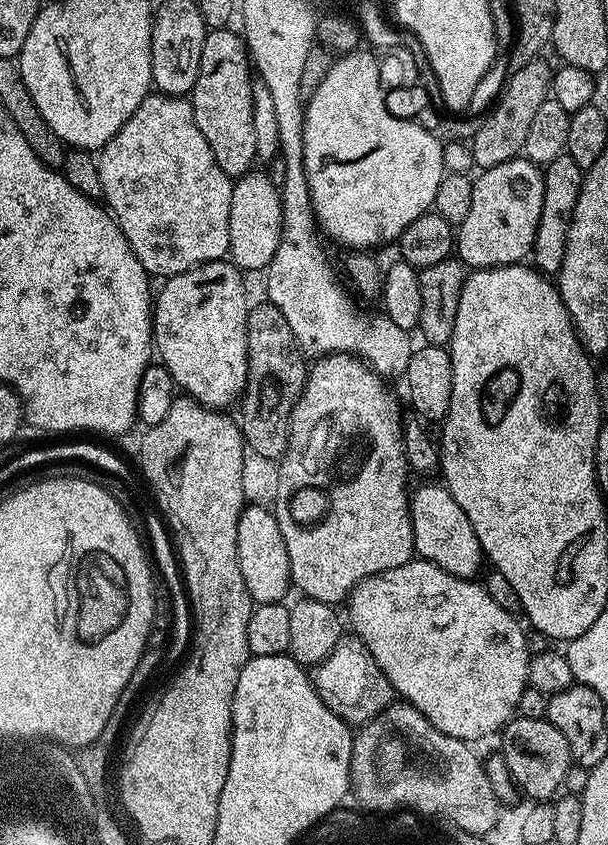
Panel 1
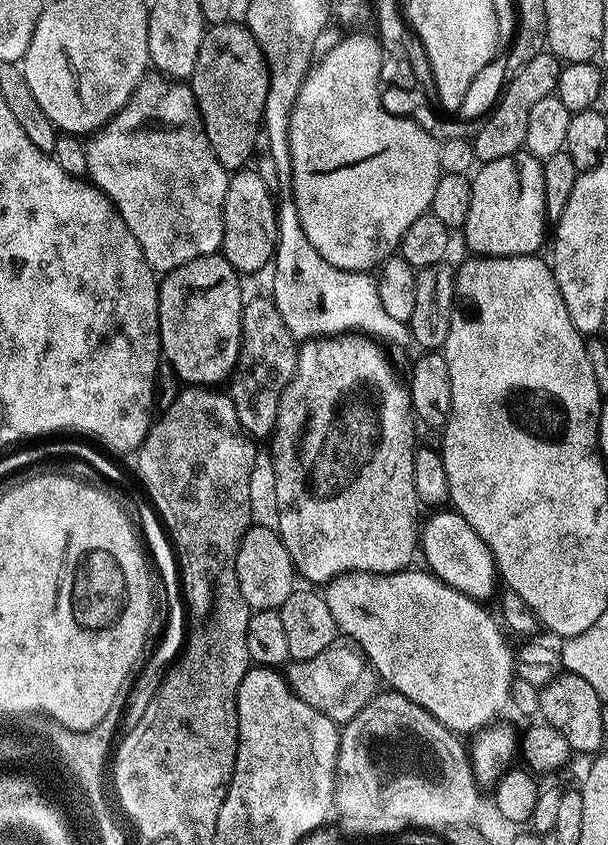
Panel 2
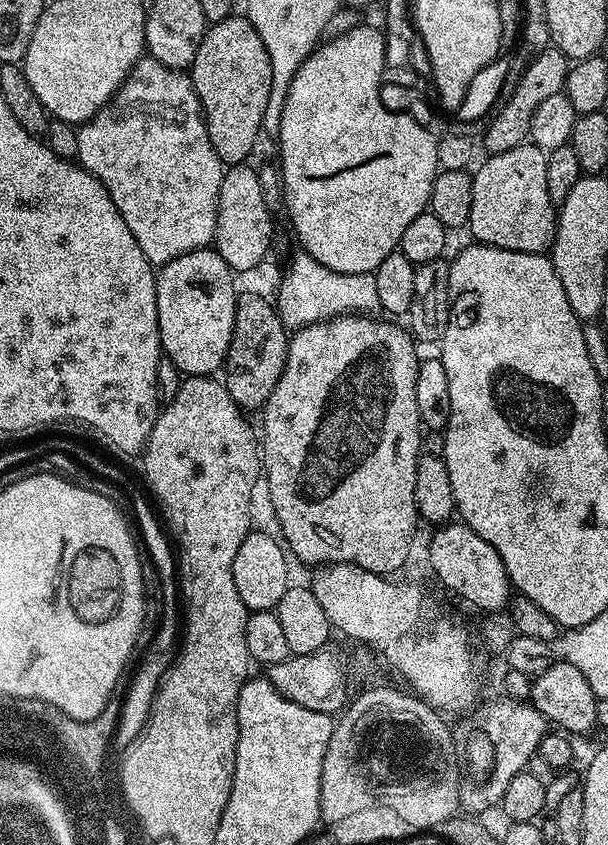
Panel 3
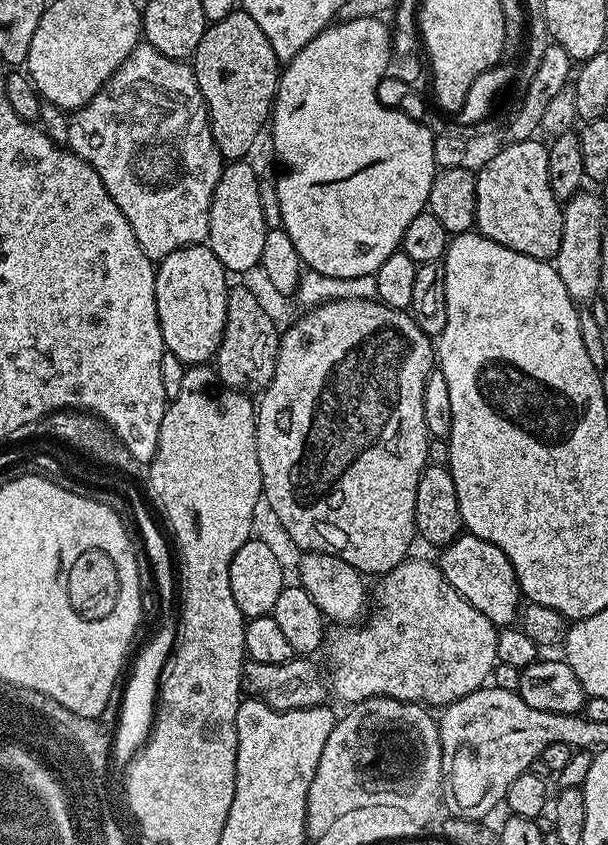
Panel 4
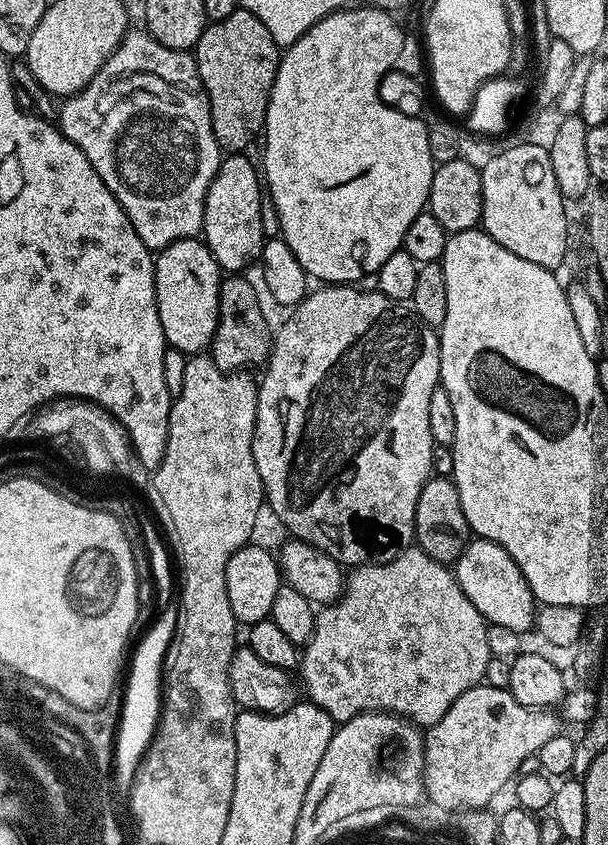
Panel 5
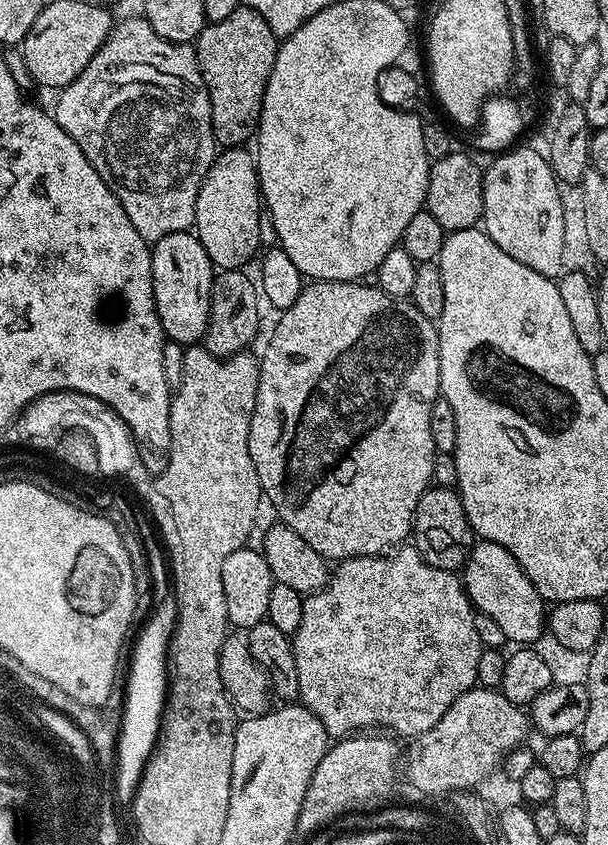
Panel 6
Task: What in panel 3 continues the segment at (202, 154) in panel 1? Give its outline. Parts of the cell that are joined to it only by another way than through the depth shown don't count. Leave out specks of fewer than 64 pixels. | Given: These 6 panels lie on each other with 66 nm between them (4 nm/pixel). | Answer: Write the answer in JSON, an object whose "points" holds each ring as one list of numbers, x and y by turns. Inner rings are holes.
{"points":[[142,58,132,69,131,76,125,80,120,91,112,97,108,107,100,109,99,114,87,124,79,125,76,133,78,138,78,154,76,158,81,168,87,170,92,176,97,176,106,186,114,206,118,206,118,214,122,214,122,222,130,226,130,234,134,234,134,242,142,246,142,254,154,266,163,266,172,260,193,252,199,248,209,247,216,239,216,223,218,222,218,198,220,197,220,187,224,177,226,166,218,158,218,154,212,148,212,143,208,137,208,128,204,125,204,109,200,107,200,99,192,85,192,77,187,71,170,66,162,66,162,62,151,58]]}

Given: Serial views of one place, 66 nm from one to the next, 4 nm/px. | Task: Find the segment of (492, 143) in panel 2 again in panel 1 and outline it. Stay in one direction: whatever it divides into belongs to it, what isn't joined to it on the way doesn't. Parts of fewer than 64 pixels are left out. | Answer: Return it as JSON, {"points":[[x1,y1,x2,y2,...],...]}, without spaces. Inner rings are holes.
{"points":[[537,58,525,64,513,67,509,74,492,113,485,118,484,124,476,128,476,133,470,137,472,146,472,162,477,169,493,168,507,160,515,160,523,153,526,133,534,119,538,106,549,99,552,91,553,65,548,65,544,58]]}

